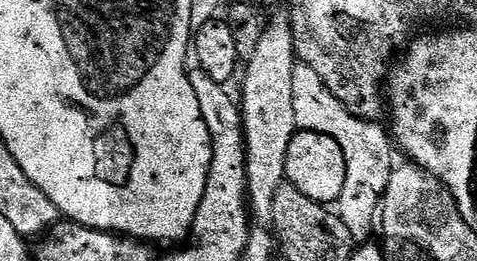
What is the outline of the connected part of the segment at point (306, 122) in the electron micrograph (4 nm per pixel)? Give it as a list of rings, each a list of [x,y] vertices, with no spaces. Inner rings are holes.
[[[301,63],[294,67],[294,111],[296,124],[301,130],[330,135],[342,147],[346,155],[348,178],[338,202],[338,209],[346,227],[350,227],[353,242],[367,242],[371,238],[368,236],[372,233],[372,220],[376,213],[378,217],[381,212],[384,192],[394,168],[394,141],[389,130],[385,126],[383,129],[383,124],[356,117],[331,94],[312,67]]]

